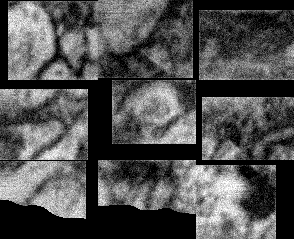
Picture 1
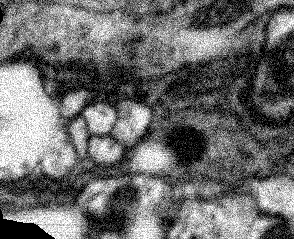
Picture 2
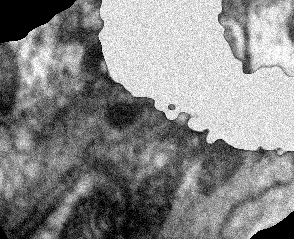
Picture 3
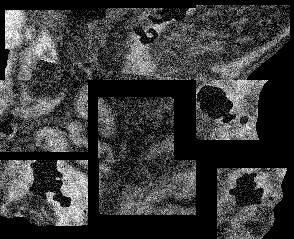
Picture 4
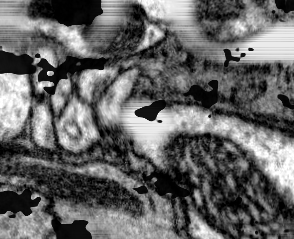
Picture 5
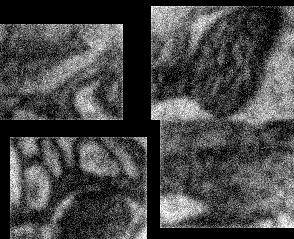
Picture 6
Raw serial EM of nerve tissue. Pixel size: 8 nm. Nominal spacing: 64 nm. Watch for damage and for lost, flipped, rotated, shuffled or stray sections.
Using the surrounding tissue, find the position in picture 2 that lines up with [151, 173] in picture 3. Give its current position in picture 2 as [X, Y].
[195, 95]

